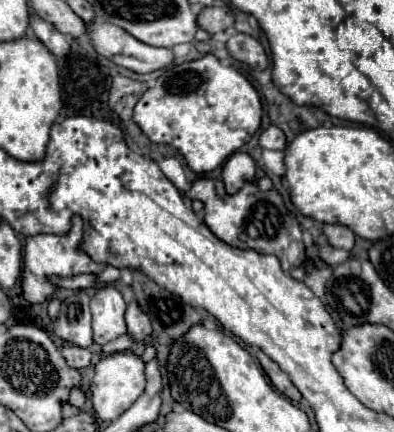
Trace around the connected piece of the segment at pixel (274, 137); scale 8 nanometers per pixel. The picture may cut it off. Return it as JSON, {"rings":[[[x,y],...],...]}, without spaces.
{"rings":[[[271,125],[271,127],[267,127],[267,129],[261,133],[259,145],[261,145],[263,149],[281,149],[281,151],[283,151],[283,149],[287,147],[287,141],[285,141],[283,131],[281,131],[279,127]]]}

